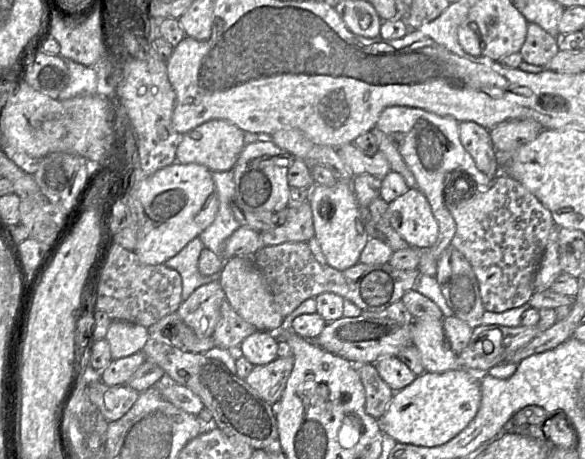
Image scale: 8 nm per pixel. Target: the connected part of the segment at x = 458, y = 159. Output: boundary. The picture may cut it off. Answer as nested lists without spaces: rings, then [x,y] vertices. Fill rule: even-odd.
[[[391,106],[385,108],[376,127],[387,134],[413,173],[418,188],[427,198],[432,213],[439,225],[436,242],[430,247],[438,260],[443,251],[451,245],[456,233],[456,223],[449,210],[454,198],[454,179],[461,173],[471,179],[472,192],[482,192],[491,186],[494,179],[480,171],[472,156],[466,151],[459,138],[459,123],[452,117],[439,116],[420,108]]]

